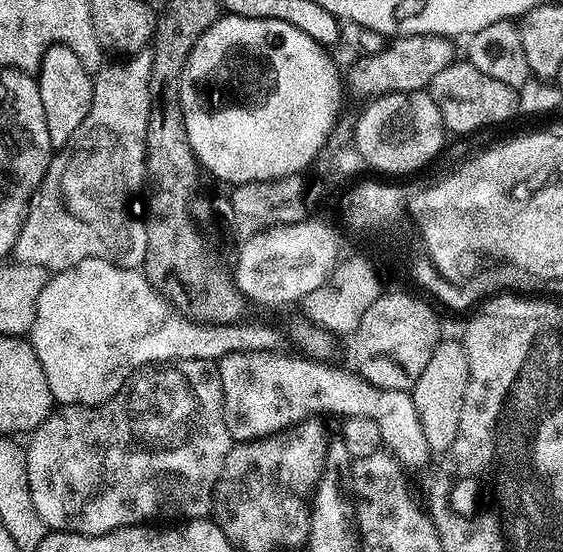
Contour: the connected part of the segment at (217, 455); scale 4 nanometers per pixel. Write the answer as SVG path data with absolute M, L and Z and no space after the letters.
M172 360L164 364L148 364L133 372L125 382L103 404L63 404L51 411L49 418L39 428L29 433L30 445L25 445L26 473L32 494L32 506L45 522L47 529L55 532L75 532L85 536L99 536L130 524L150 522L153 516L178 516L183 521L206 518L212 512L214 486L222 477L226 459L232 447L228 426L224 422L222 409L222 383L217 363L213 360Z

